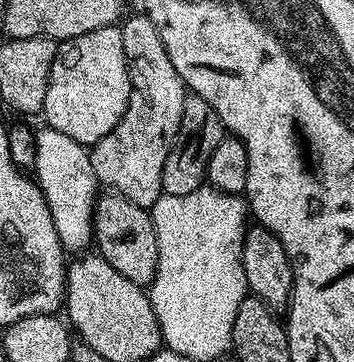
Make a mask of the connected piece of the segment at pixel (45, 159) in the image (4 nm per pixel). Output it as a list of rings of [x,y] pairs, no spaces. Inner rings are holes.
[[[50,127],[38,130],[35,146],[37,155],[33,176],[45,195],[45,203],[49,203],[49,215],[53,215],[57,239],[61,239],[68,254],[82,254],[92,244],[95,235],[97,200],[97,182],[88,146],[77,143],[77,139],[69,139],[69,135],[61,135],[61,131]]]

